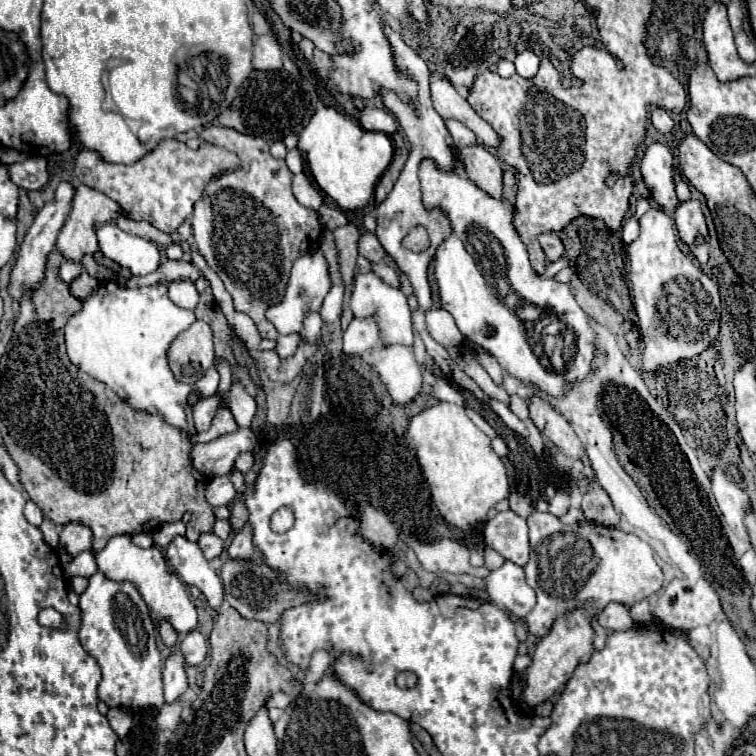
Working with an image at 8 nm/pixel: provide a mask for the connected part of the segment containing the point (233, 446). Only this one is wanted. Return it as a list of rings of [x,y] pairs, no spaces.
[[[238,429],[236,433],[218,437],[210,443],[196,443],[192,447],[190,459],[198,473],[208,479],[218,475],[228,475],[234,467],[234,459],[240,451],[252,451],[256,447],[256,435],[252,429]]]

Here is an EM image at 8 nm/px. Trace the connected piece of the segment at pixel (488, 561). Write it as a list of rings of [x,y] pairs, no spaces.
[[[485,548],[484,558],[485,567],[488,567],[490,571],[498,569],[505,562],[505,559],[498,552],[490,548]]]

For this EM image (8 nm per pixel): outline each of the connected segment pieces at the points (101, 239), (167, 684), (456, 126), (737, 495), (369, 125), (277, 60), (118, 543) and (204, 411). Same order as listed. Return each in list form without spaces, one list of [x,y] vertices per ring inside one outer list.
[[[104,225],[96,229],[100,251],[118,265],[128,267],[132,273],[152,273],[154,263],[160,263],[160,251],[156,243],[136,237],[118,229],[116,225]]]
[[[172,651],[172,655],[166,659],[164,671],[162,671],[162,681],[164,681],[164,699],[166,699],[166,703],[176,701],[188,689],[184,659],[182,659],[180,651]]]
[[[444,119],[444,123],[446,123],[446,129],[450,131],[456,147],[464,149],[464,147],[470,147],[470,145],[476,145],[474,131],[470,131],[462,121],[458,121],[458,119]]]
[[[714,467],[710,473],[710,483],[712,483],[712,493],[718,501],[718,507],[724,515],[724,519],[728,521],[728,525],[736,531],[736,535],[740,535],[742,539],[748,541],[748,533],[746,527],[742,523],[744,513],[750,505],[750,499],[746,495],[746,491],[742,491],[740,487],[736,487],[736,483],[732,483],[722,467]]]
[[[366,107],[360,111],[360,125],[366,129],[366,131],[382,131],[386,135],[394,133],[396,131],[396,121],[394,117],[384,111],[384,109],[376,109],[376,107]]]
[[[274,35],[254,39],[252,67],[258,71],[276,71],[282,67],[282,51]]]
[[[116,535],[96,555],[96,565],[98,571],[102,571],[112,581],[132,581],[138,593],[142,595],[142,599],[146,601],[154,623],[168,621],[178,635],[184,635],[196,627],[198,619],[196,619],[196,609],[190,599],[188,587],[178,579],[178,575],[168,571],[168,563],[158,547],[152,545],[148,549],[142,549],[132,543],[130,535]]]
[[[216,397],[200,399],[200,401],[194,405],[192,417],[194,417],[194,427],[196,427],[196,431],[208,431],[210,423],[212,423],[212,417],[214,417],[214,413],[216,413],[216,407],[218,407],[218,399],[216,399]]]

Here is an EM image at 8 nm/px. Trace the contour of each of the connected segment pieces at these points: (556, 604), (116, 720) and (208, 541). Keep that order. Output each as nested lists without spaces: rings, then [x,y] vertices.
[[[534,511],[528,517],[528,527],[530,561],[524,571],[538,601],[526,617],[526,625],[536,637],[544,637],[550,631],[556,615],[576,607],[586,607],[594,615],[610,601],[634,605],[662,587],[662,569],[654,559],[654,551],[636,535],[588,521],[562,525],[554,515],[540,511]]]
[[[110,709],[106,717],[110,721],[110,727],[118,733],[118,737],[124,737],[132,727],[132,717],[124,709]]]
[[[214,533],[200,535],[198,537],[198,545],[200,545],[200,549],[202,549],[202,553],[204,553],[206,559],[218,557],[222,553],[222,549],[224,549],[224,541],[220,537],[216,537]]]

